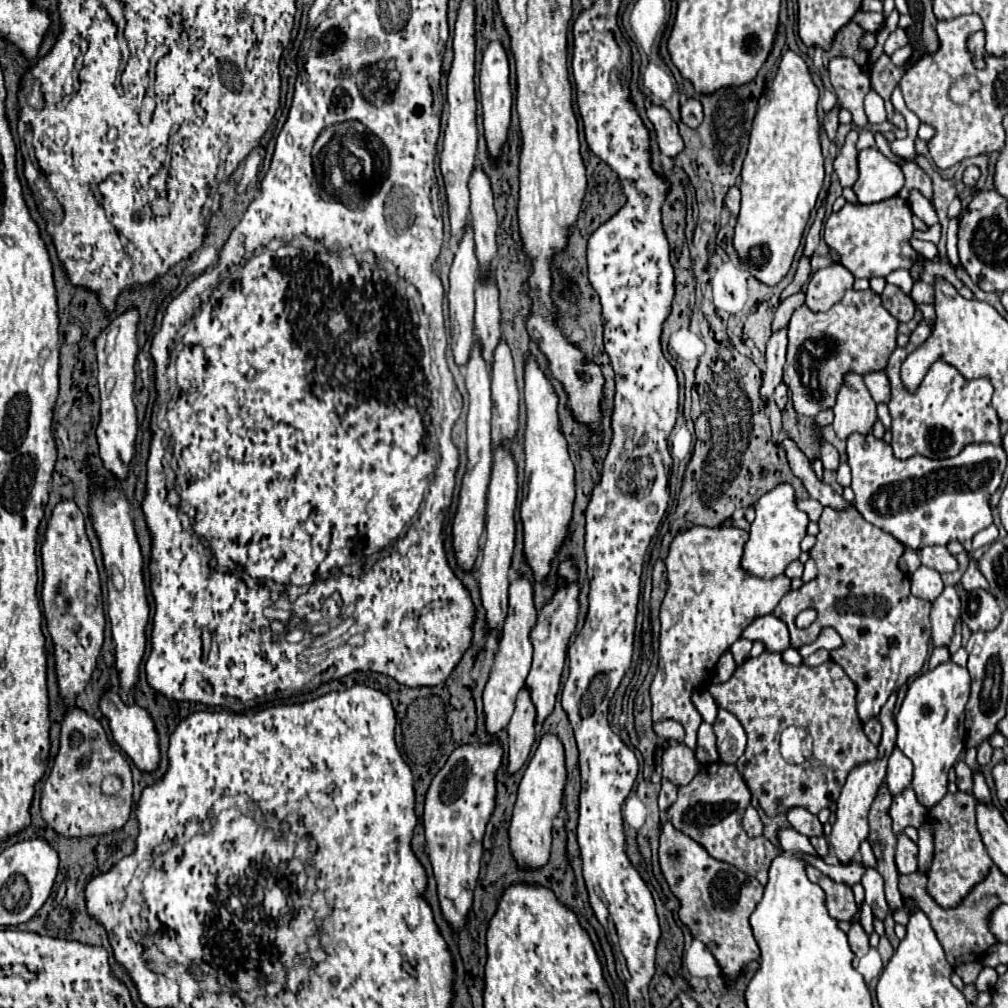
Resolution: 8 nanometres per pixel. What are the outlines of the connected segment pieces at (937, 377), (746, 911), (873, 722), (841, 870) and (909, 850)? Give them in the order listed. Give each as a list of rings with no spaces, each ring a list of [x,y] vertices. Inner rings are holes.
[[[922,321],[916,331],[910,335],[906,347],[898,347],[886,367],[886,375],[892,385],[892,399],[888,403],[892,415],[892,451],[896,459],[910,459],[912,455],[924,455],[928,459],[948,459],[958,455],[968,443],[992,443],[1000,445],[1000,419],[990,405],[994,387],[988,377],[980,381],[966,381],[954,367],[936,361],[916,393],[910,393],[902,387],[900,365],[916,347],[920,347],[930,337],[930,325]]]
[[[666,823],[662,827],[658,857],[672,893],[682,903],[680,921],[696,939],[710,947],[712,955],[722,967],[726,981],[734,983],[734,979],[742,973],[742,967],[760,957],[760,949],[752,937],[748,917],[754,911],[756,903],[762,899],[764,887],[734,865],[710,857],[710,853],[700,843],[676,831],[672,823]]]
[[[876,717],[870,719],[870,721],[866,721],[866,723],[864,723],[864,733],[866,733],[866,737],[868,737],[874,745],[878,745],[878,743],[880,743],[880,735],[882,735],[880,721],[878,721]]]
[[[804,855],[804,859],[810,865],[814,865],[816,869],[820,869],[824,875],[828,875],[830,879],[842,881],[842,883],[848,883],[848,885],[858,883],[864,875],[864,865],[862,865],[862,861],[856,861],[856,859],[848,865],[826,865],[820,857],[812,857],[812,855]]]
[[[904,833],[898,835],[898,847],[896,847],[896,867],[900,873],[914,873],[916,871],[916,855],[918,847],[912,843]]]

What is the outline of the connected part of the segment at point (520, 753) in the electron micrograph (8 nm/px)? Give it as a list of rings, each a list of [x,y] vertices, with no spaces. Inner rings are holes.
[[[522,687],[516,699],[516,711],[508,723],[508,773],[518,771],[528,759],[530,747],[536,741],[536,707],[532,707],[532,699],[528,699],[528,687]]]

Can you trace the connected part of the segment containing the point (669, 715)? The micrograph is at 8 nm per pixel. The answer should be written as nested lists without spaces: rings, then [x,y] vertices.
[[[692,527],[674,537],[668,557],[666,557],[666,571],[668,571],[668,591],[662,601],[660,609],[660,649],[658,649],[658,673],[650,687],[652,697],[652,719],[654,723],[664,719],[674,719],[684,725],[686,739],[684,743],[694,749],[696,747],[696,731],[702,723],[700,713],[690,701],[690,693],[696,687],[704,687],[716,675],[716,663],[724,651],[732,647],[732,643],[742,635],[742,631],[758,617],[768,615],[780,603],[780,599],[790,591],[790,579],[786,575],[778,575],[776,579],[760,579],[748,575],[742,565],[744,543],[748,541],[748,533],[736,527]]]

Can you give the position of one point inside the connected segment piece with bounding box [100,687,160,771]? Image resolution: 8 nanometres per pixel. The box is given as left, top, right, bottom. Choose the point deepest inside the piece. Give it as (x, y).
(132, 728)

